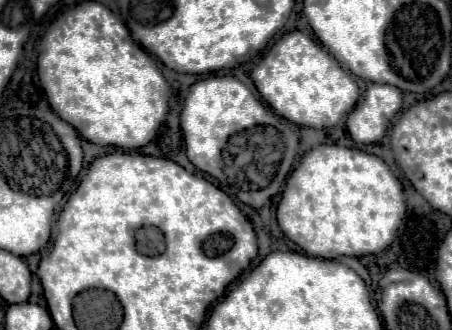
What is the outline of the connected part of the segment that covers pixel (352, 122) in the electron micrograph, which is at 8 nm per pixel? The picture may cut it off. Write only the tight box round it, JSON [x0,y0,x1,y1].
[346,84,402,144]

